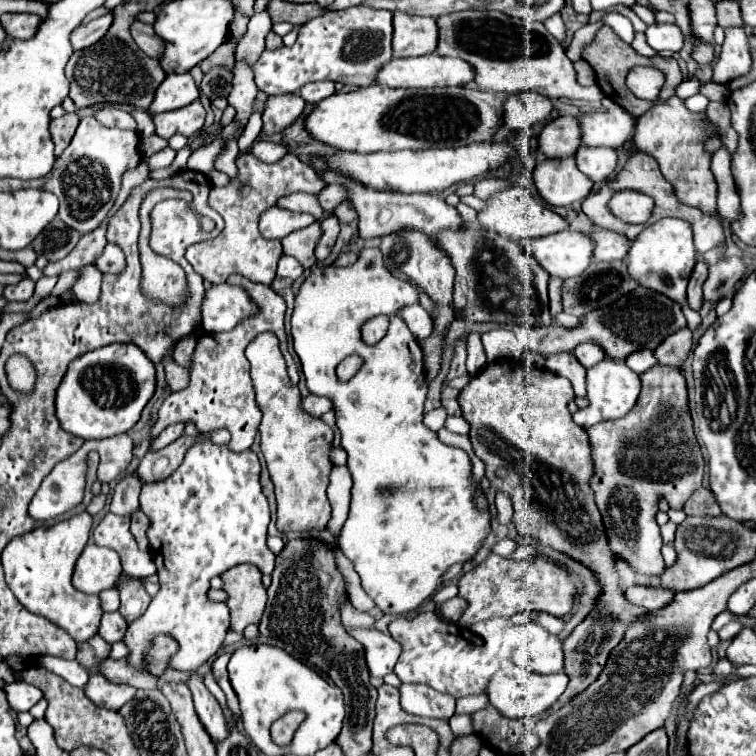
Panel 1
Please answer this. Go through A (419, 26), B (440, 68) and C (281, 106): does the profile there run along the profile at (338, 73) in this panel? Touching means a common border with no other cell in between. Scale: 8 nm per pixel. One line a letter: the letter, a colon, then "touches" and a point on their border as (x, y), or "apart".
A: touches (392, 35)
B: touches (379, 69)
C: touches (282, 94)

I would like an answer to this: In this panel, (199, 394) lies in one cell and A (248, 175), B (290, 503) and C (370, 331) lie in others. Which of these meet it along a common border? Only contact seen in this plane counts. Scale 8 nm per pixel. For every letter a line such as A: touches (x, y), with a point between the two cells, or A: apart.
A: touches (247, 278)
B: touches (250, 374)
C: apart

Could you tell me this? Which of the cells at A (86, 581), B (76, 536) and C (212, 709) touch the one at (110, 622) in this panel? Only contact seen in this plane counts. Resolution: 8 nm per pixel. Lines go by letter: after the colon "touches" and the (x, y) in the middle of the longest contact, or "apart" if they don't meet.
A: apart
B: touches (99, 623)
C: apart

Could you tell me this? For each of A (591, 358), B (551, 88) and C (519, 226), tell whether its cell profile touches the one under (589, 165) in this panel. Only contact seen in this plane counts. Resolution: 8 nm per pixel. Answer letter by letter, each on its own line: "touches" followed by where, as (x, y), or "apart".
A: apart
B: apart
C: apart

